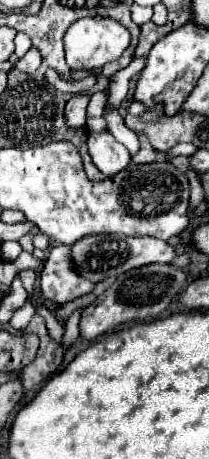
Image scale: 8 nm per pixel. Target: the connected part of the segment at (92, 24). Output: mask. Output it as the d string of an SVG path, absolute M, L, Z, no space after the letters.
M86 17L74 21L74 25L68 27L64 35L64 47L66 47L66 63L72 71L80 69L100 69L102 65L118 59L122 51L130 45L130 33L124 25L118 21L112 21L108 17Z

